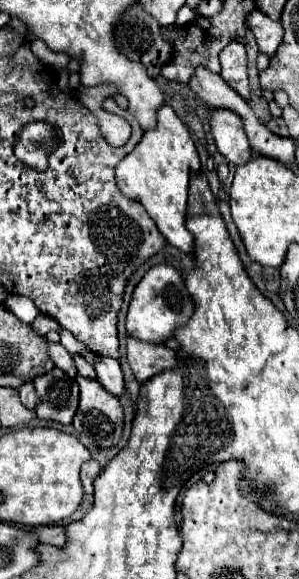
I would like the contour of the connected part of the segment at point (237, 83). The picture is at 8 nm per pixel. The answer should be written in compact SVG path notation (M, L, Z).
M230 41L222 53L220 53L220 65L222 65L222 79L244 99L250 99L250 87L248 87L248 73L246 73L246 49L238 41Z

